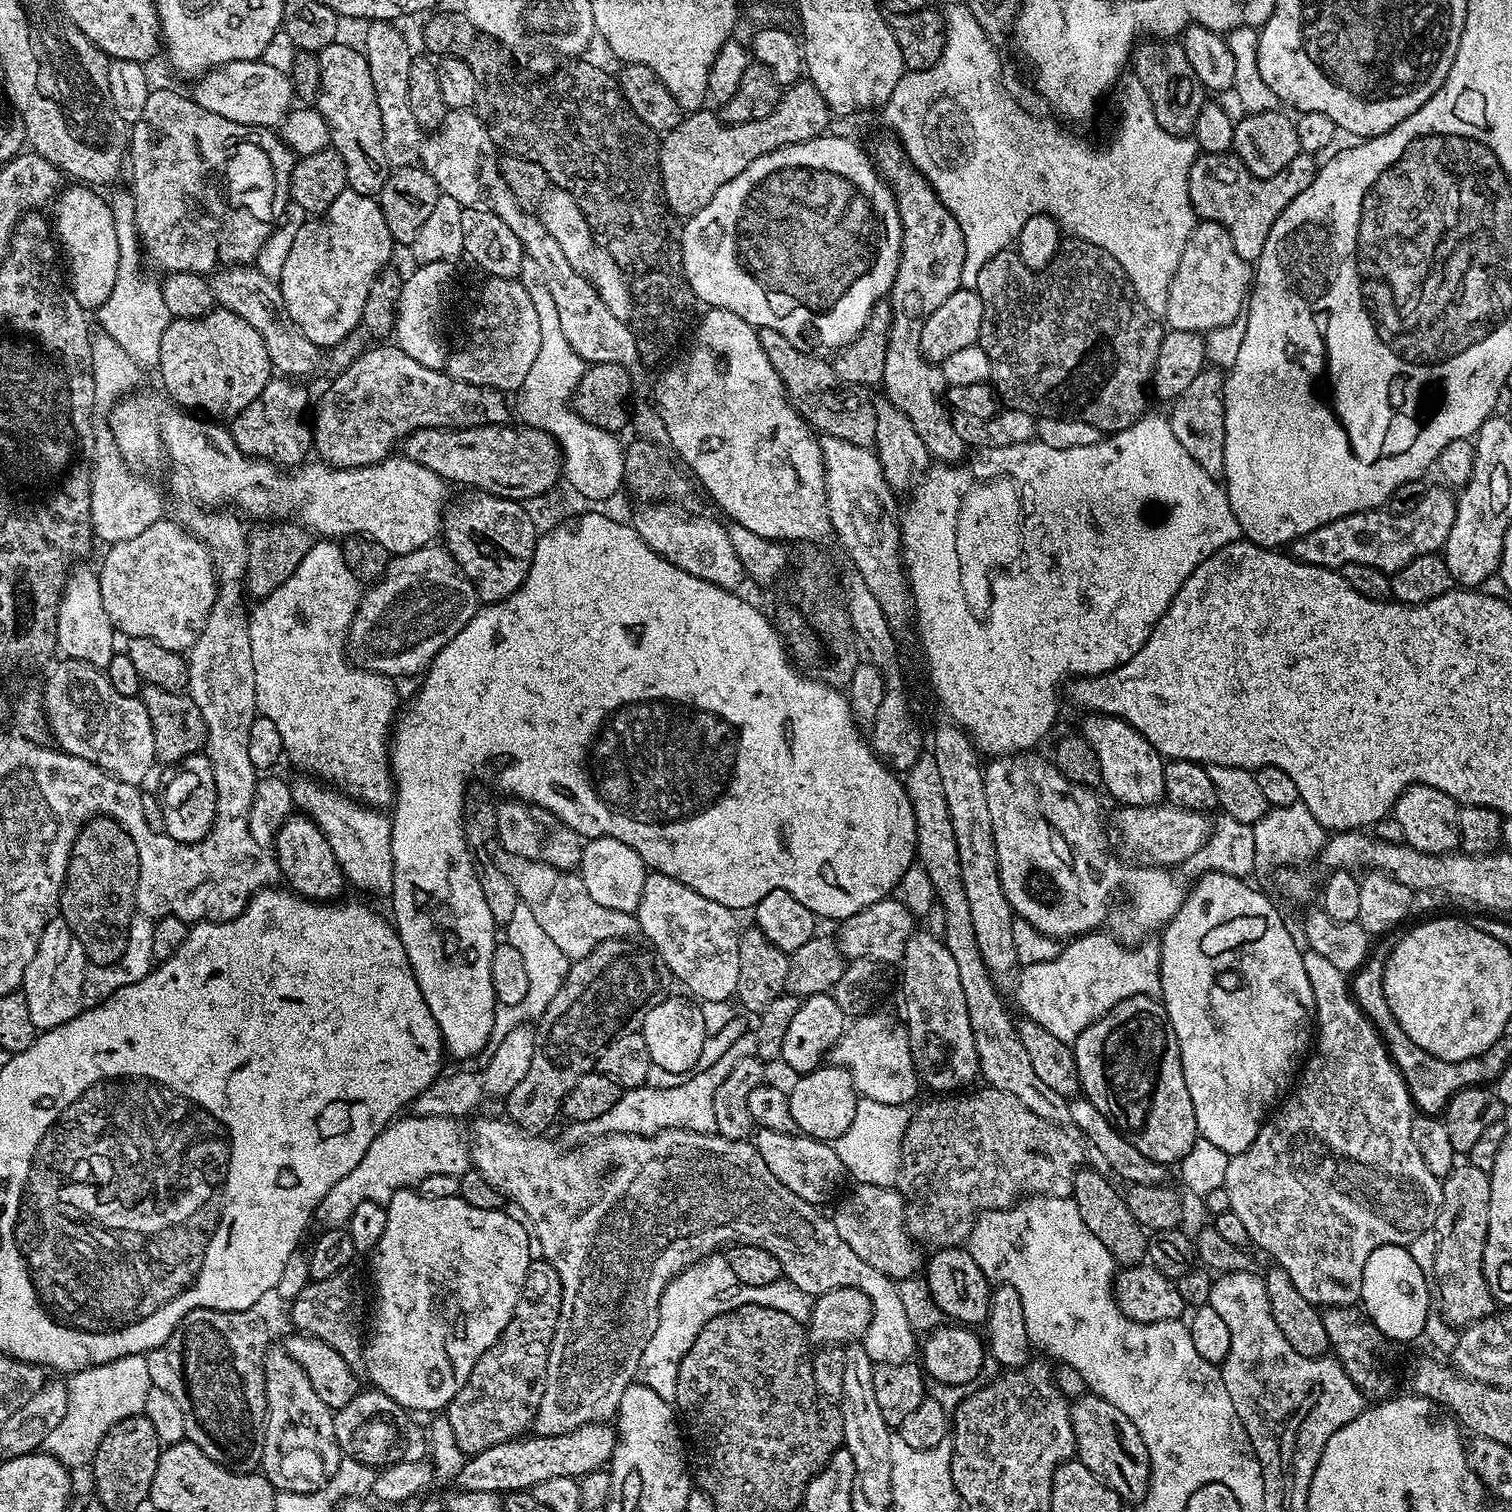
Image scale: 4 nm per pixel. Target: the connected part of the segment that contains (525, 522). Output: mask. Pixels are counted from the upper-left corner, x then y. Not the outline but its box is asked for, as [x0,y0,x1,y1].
[442,490,538,604]

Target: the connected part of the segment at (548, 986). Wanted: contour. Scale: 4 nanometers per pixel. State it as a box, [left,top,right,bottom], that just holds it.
[492,903,570,1042]

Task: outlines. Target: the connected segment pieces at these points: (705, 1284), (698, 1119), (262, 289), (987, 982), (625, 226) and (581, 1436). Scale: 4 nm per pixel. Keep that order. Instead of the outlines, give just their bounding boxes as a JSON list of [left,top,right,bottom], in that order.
[[636,1255,814,1402],[561,1030,757,1148],[211,266,321,378],[903,754,1071,1125],[424,11,698,365],[454,1423,617,1494]]

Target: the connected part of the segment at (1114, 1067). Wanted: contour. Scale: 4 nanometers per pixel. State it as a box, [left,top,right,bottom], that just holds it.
[1072,996,1198,1166]

